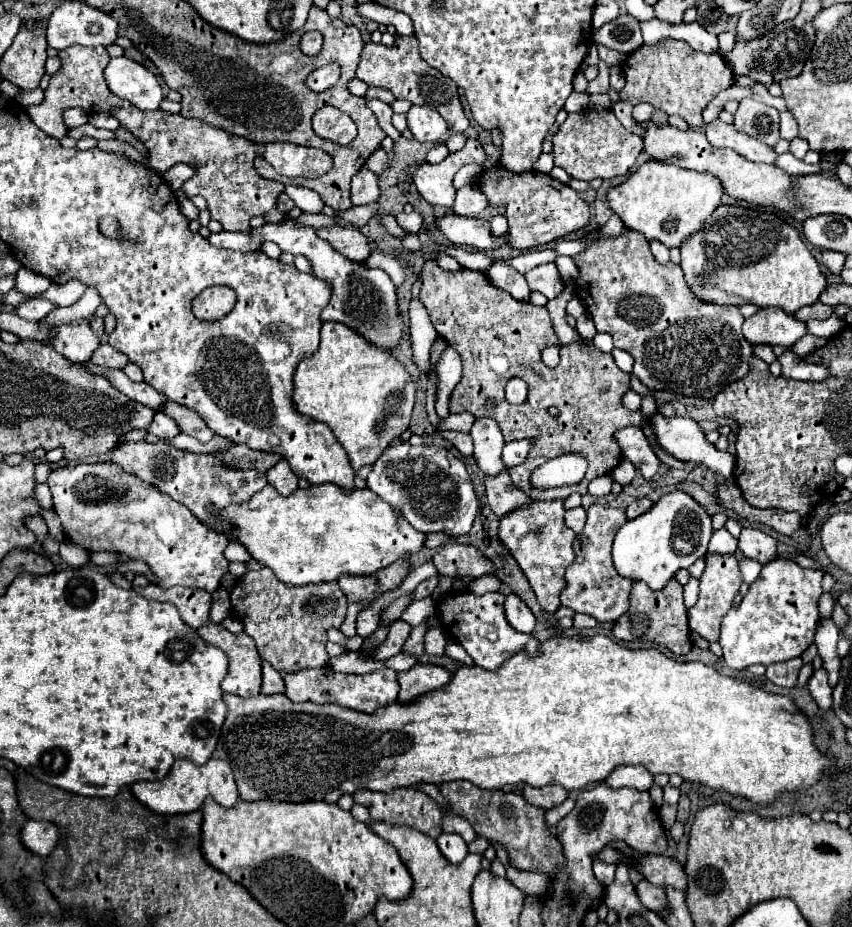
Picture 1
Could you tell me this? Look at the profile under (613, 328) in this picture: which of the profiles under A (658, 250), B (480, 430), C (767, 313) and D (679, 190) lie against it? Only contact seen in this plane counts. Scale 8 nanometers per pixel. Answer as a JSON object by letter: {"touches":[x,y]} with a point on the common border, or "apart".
{"A":{"touches":[653,256]},"B":"apart","C":{"touches":[743,334]},"D":{"touches":[640,233]}}

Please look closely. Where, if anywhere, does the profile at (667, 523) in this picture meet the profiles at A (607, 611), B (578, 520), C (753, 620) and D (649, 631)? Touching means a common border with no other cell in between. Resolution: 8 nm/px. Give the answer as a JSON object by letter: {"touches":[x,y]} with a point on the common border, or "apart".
{"A":{"touches":[612,556]},"B":"apart","C":"apart","D":{"touches":[650,587]}}

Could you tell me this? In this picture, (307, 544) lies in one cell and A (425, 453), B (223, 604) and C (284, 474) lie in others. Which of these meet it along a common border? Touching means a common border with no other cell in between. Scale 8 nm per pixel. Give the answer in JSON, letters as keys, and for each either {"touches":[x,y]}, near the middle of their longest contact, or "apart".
{"A":{"touches":[394,511]},"B":"apart","C":{"touches":[279,492]}}

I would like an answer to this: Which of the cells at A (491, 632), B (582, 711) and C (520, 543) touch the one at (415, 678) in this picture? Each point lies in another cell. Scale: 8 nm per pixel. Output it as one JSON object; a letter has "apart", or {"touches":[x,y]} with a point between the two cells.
{"A":"apart","B":{"touches":[427,692]},"C":"apart"}

